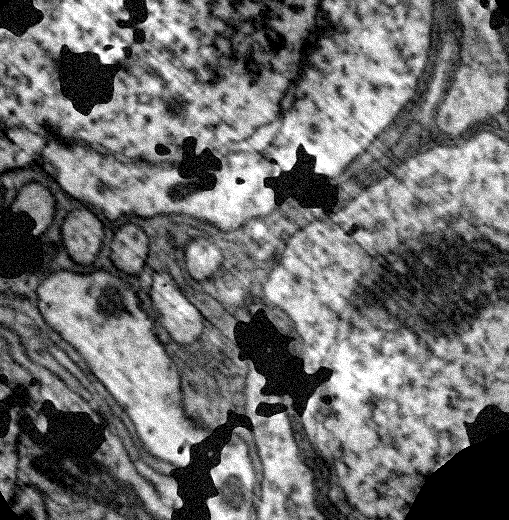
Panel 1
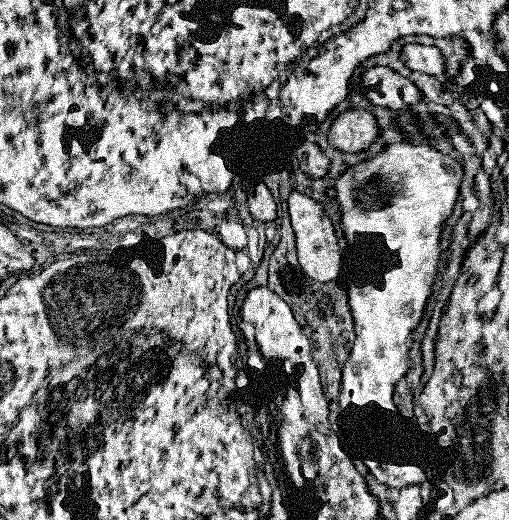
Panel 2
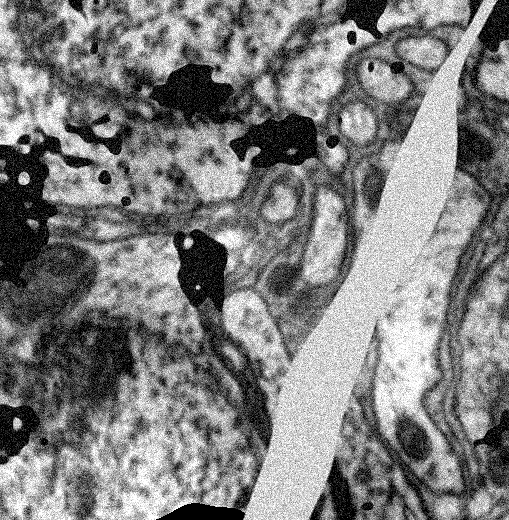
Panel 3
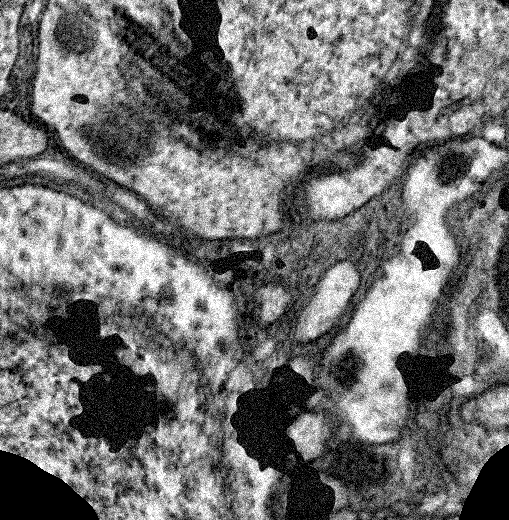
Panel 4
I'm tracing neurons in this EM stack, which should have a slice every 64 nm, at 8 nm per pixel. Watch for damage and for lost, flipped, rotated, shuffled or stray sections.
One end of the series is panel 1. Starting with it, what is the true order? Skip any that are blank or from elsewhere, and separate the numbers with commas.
1, 4, 3, 2

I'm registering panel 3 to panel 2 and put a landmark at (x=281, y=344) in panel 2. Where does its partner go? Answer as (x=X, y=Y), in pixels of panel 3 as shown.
(x=249, y=333)

